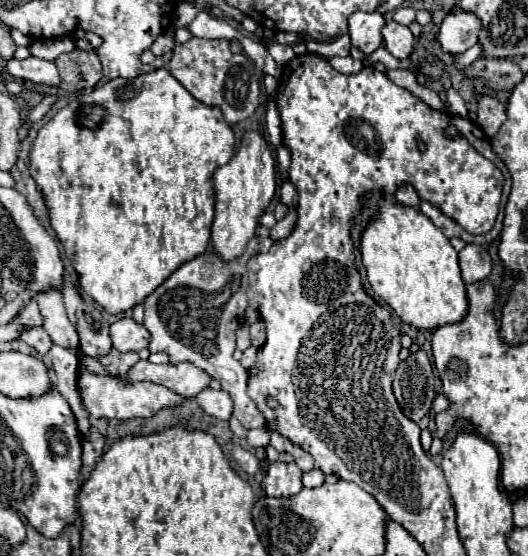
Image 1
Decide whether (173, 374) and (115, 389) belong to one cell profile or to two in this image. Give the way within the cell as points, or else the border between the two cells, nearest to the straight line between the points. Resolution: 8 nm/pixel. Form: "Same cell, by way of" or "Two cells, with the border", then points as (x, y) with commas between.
Two cells, with the border (140, 360), (136, 364), (130, 365), (129, 372), (125, 374), (126, 383), (142, 381), (157, 383), (187, 398)

